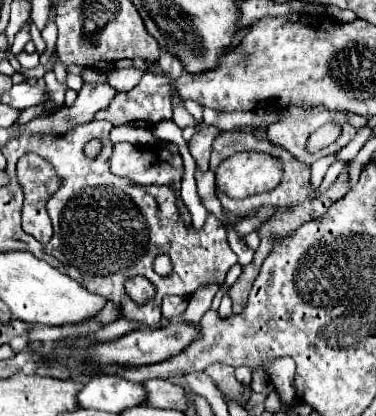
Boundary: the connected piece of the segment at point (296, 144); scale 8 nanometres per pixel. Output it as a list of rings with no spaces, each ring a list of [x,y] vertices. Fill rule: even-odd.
[[[288,105],[288,107],[278,109],[278,115],[280,115],[280,119],[278,119],[276,123],[268,125],[268,133],[266,133],[268,141],[270,141],[272,145],[276,145],[276,147],[286,149],[288,153],[292,153],[294,159],[298,159],[298,161],[304,163],[304,165],[312,165],[316,159],[320,159],[320,157],[324,157],[324,155],[328,155],[328,153],[340,151],[340,149],[342,149],[344,145],[348,145],[348,143],[354,139],[354,135],[356,135],[356,127],[352,127],[352,125],[348,123],[348,111],[332,111],[332,109],[324,107],[324,105],[302,105],[302,107],[300,107],[300,105],[294,105],[294,107]],[[328,121],[336,121],[338,125],[342,125],[342,135],[340,135],[340,139],[338,139],[336,143],[332,143],[330,147],[318,151],[318,153],[308,153],[308,151],[306,151],[306,141],[308,141],[308,137],[316,131],[316,127],[320,127],[320,125],[324,125],[324,123],[328,123]]]

